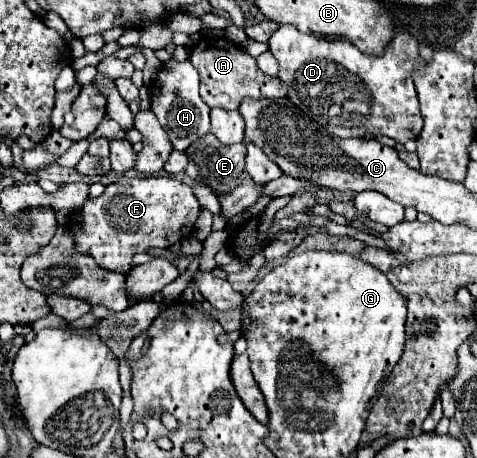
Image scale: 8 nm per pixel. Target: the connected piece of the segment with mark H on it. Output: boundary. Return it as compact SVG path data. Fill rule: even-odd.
M189 60L165 62L153 84L153 96L155 98L151 98L151 110L157 116L161 128L167 132L175 150L183 152L189 144L209 132L209 106L199 96L199 72Z

